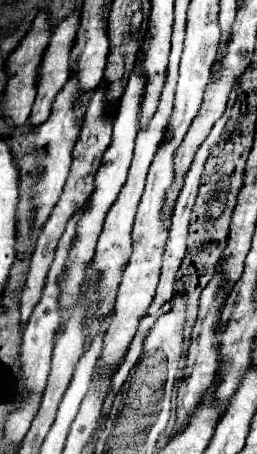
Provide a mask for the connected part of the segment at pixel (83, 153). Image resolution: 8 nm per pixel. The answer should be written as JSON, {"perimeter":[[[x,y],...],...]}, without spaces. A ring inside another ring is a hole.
{"perimeter":[[[101,81],[101,85],[93,91],[91,95],[91,101],[87,105],[87,113],[85,113],[85,121],[83,121],[83,129],[81,129],[81,135],[79,135],[79,141],[73,149],[73,163],[71,163],[71,171],[69,171],[69,177],[67,177],[67,183],[63,187],[63,193],[57,201],[57,205],[53,207],[47,223],[43,225],[41,229],[41,235],[37,239],[37,247],[31,255],[31,269],[29,269],[29,275],[27,275],[27,285],[25,285],[25,291],[23,291],[23,297],[21,297],[21,323],[25,325],[33,307],[37,305],[39,297],[41,297],[41,289],[45,285],[45,277],[47,277],[47,271],[53,263],[53,253],[55,253],[55,247],[57,247],[57,241],[59,237],[63,235],[65,231],[65,223],[69,221],[69,217],[73,215],[73,211],[77,211],[81,207],[81,203],[85,203],[93,191],[93,175],[97,173],[97,167],[101,165],[101,159],[103,159],[103,153],[107,151],[109,143],[111,143],[111,125],[113,125],[113,119],[115,119],[115,113],[117,111],[109,111],[109,107],[105,107],[105,83]]]}

